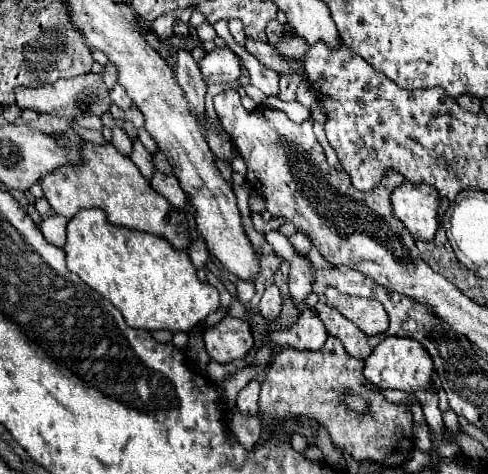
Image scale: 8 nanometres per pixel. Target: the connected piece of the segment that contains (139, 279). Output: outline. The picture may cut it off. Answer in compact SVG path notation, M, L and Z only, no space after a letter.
M99 208L81 210L67 224L67 268L77 274L85 284L97 290L103 298L113 302L113 306L123 314L131 328L141 330L169 330L169 332L189 332L197 322L205 320L219 308L219 292L211 284L205 284L197 276L187 252L173 248L163 236L143 234L129 228L117 228L105 220L105 212Z

